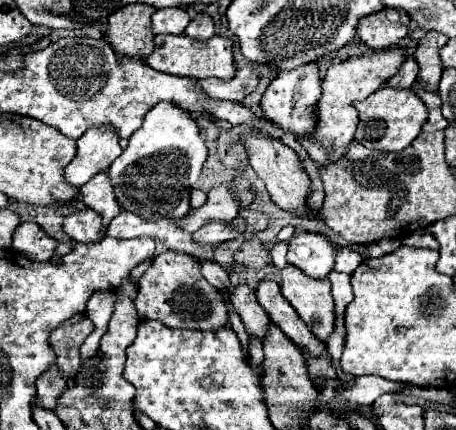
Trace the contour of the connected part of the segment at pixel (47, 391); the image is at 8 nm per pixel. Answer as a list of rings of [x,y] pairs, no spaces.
[[[56,364],[50,366],[48,374],[42,374],[36,382],[36,390],[38,390],[36,392],[36,406],[46,408],[46,410],[54,410],[64,388],[68,388],[68,382],[60,376],[60,370],[56,368]]]

